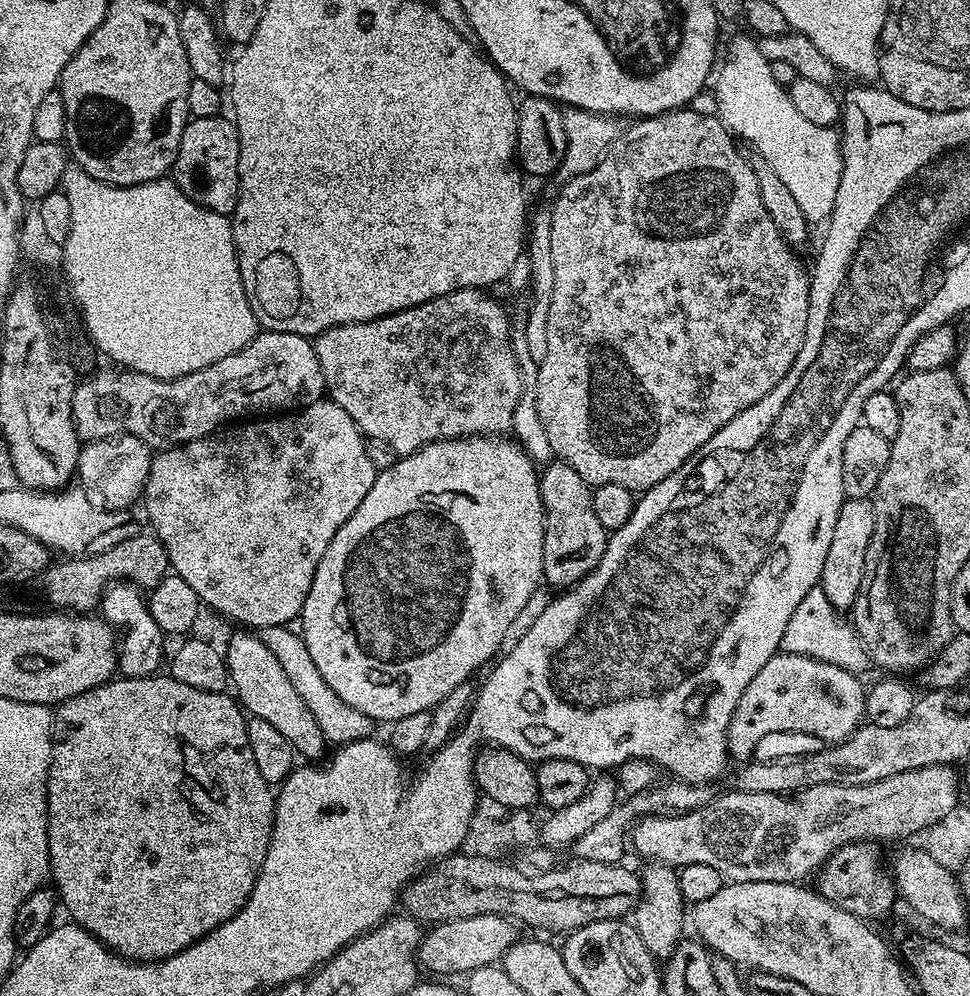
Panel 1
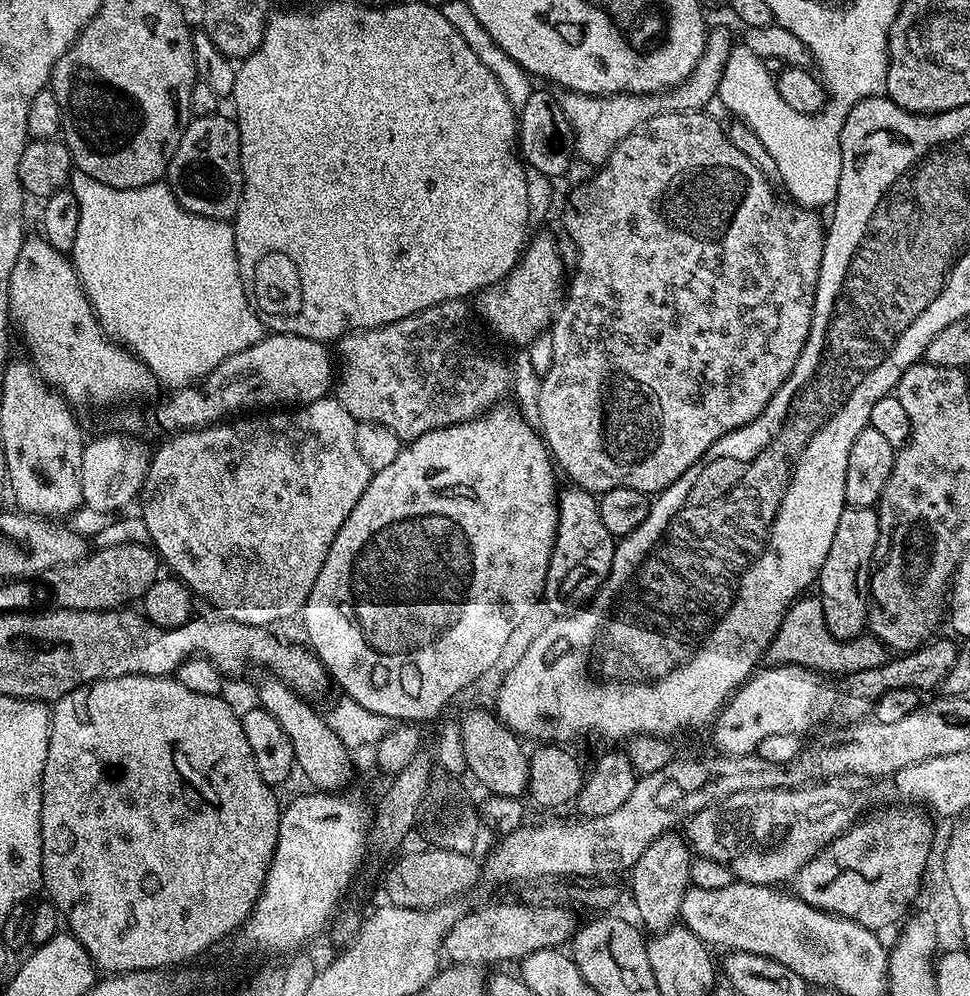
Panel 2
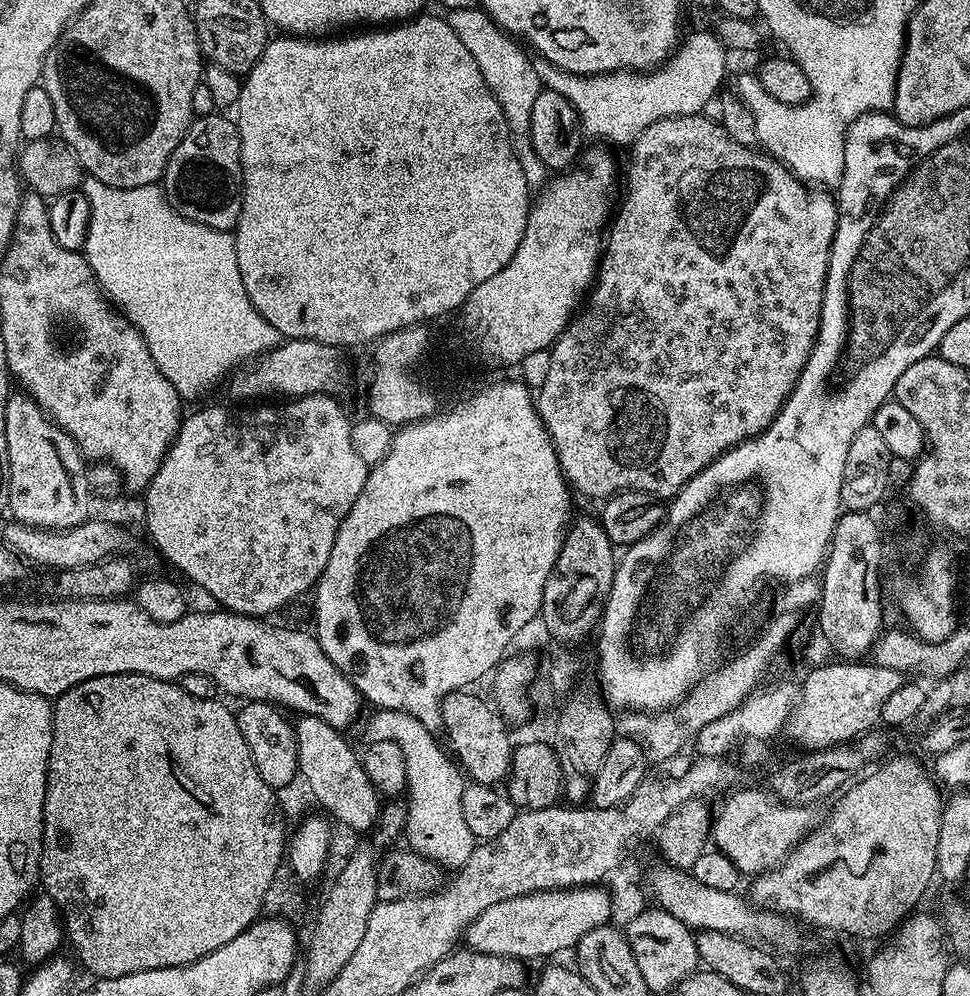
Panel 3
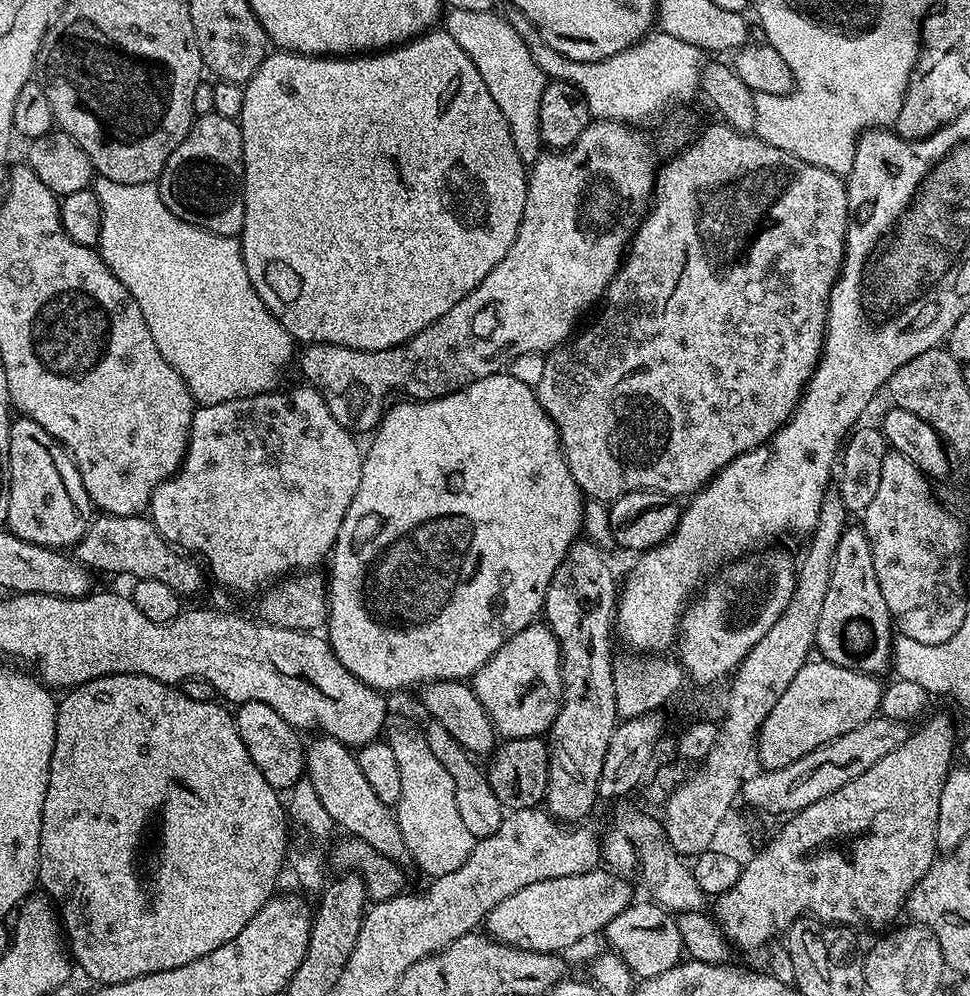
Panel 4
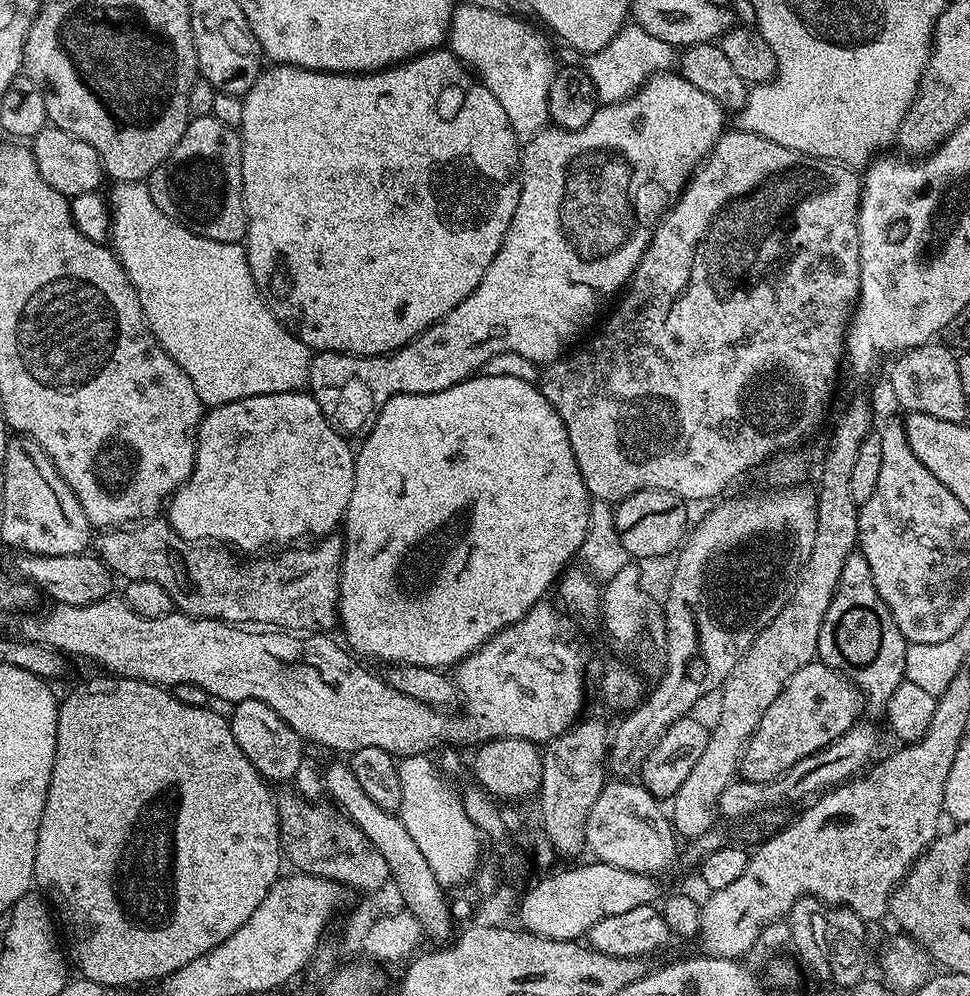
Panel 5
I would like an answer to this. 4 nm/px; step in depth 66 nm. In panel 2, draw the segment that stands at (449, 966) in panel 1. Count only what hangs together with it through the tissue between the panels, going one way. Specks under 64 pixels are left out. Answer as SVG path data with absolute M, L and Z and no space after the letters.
M488 904L485 908L476 908L473 912L465 911L454 922L454 926L444 938L442 952L445 957L449 956L452 964L500 964L503 960L519 962L525 956L529 956L534 950L543 948L560 948L571 941L578 921L571 907L559 908L556 904Z

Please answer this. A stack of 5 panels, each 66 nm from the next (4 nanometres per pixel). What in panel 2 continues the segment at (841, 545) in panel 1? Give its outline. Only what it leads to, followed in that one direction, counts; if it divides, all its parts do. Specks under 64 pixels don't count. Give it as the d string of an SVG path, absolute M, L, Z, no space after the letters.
M845 507L842 518L838 518L834 542L830 542L830 554L826 554L826 562L818 577L824 624L838 640L853 640L865 631L870 607L868 582L872 579L872 555L878 546L879 533L875 508Z

